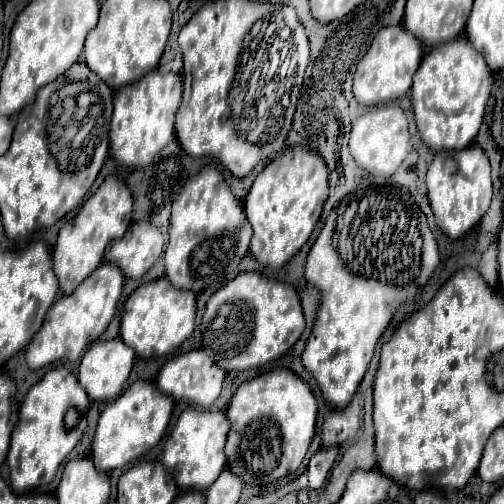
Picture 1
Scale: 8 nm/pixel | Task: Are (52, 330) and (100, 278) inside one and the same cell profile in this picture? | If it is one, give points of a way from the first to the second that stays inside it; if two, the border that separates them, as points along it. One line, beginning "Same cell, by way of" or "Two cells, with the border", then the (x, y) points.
Same cell, by way of (79, 308), (93, 298)

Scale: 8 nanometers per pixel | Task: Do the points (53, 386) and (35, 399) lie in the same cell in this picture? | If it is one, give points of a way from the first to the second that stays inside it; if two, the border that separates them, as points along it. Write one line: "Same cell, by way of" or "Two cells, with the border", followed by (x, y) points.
Same cell, by way of (42, 393)

